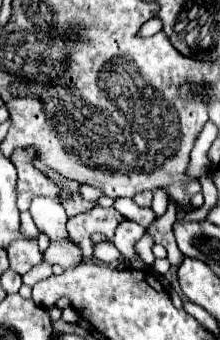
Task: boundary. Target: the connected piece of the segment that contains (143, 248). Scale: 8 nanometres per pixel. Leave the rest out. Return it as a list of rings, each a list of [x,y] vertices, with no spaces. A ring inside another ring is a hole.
[[[143,236],[137,244],[135,244],[135,252],[139,252],[139,256],[145,260],[147,266],[153,266],[153,252],[151,252],[151,246],[153,246],[153,240],[149,236]]]

